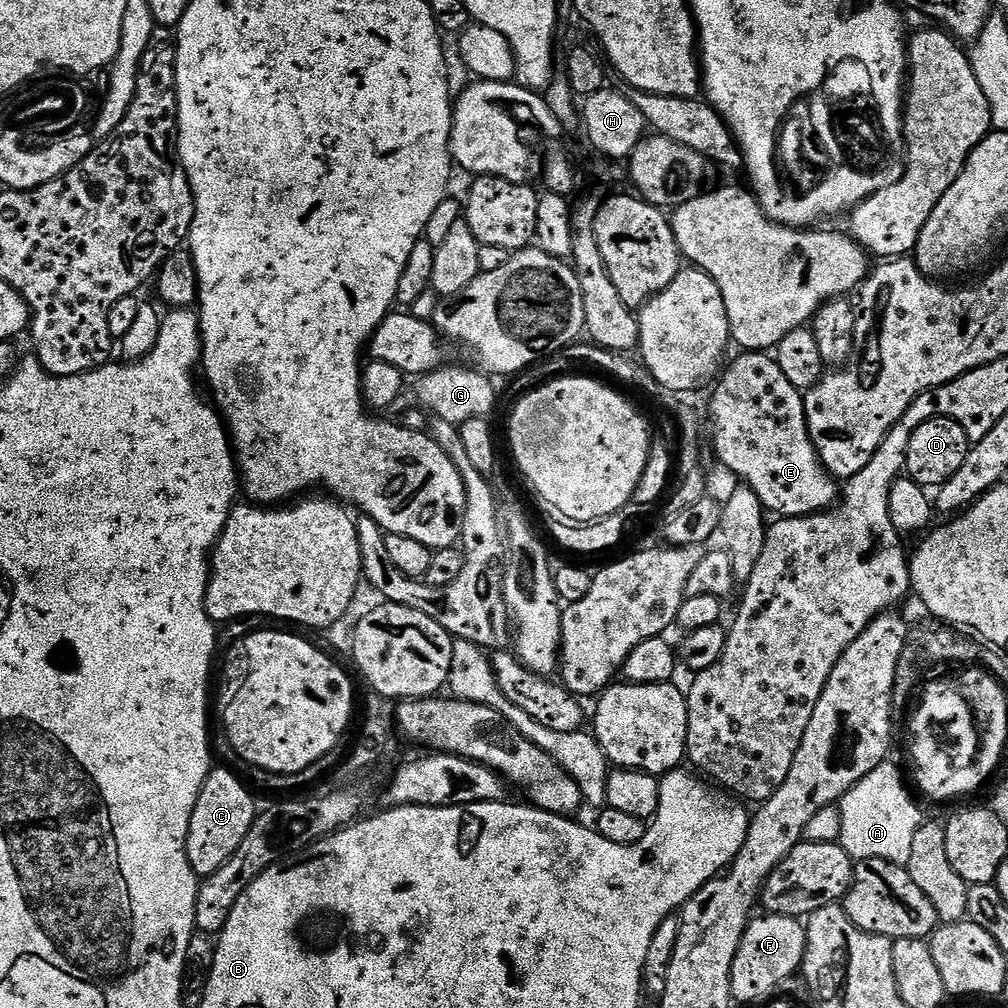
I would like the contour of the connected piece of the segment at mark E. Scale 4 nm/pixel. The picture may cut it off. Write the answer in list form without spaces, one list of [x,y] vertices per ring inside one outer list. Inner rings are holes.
[[[744,352],[726,368],[712,396],[712,444],[717,458],[740,479],[737,481],[752,488],[759,499],[764,496],[761,502],[765,509],[769,513],[777,512],[777,517],[813,516],[816,512],[828,511],[837,503],[838,481],[824,468],[816,453],[801,389],[795,388],[790,378],[782,374],[779,363],[771,355],[762,352]]]

